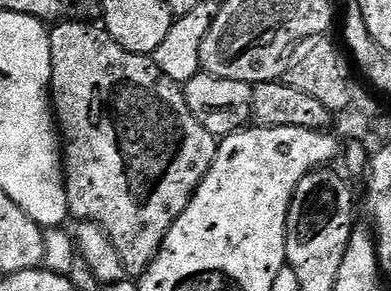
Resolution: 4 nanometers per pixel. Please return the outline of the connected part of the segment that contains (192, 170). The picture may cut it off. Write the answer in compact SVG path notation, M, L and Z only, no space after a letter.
M63 19L49 30L50 50L52 51L52 71L50 72L50 92L52 94L52 108L56 114L56 124L60 130L60 140L64 146L64 172L66 174L66 194L68 195L68 207L70 217L75 222L91 221L99 225L112 239L116 251L120 251L120 259L124 259L124 267L127 274L141 275L146 272L147 267L152 263L152 259L160 251L172 223L180 219L184 207L192 199L192 195L200 187L204 175L212 167L212 163L218 154L219 138L214 137L192 115L192 111L186 102L186 95L183 86L179 82L168 79L160 67L147 54L133 53L124 47L120 47L112 39L112 35L106 32L105 28L97 24L89 25L86 21L70 21Z

